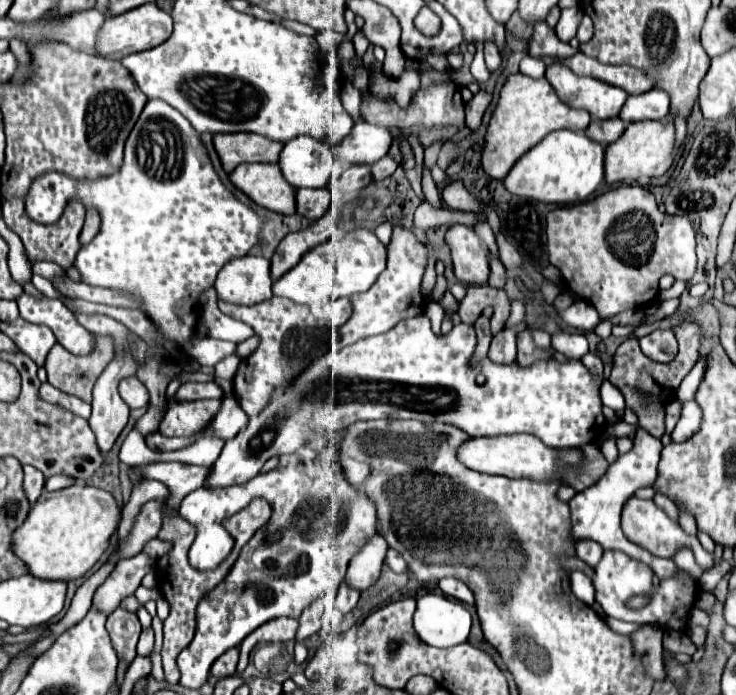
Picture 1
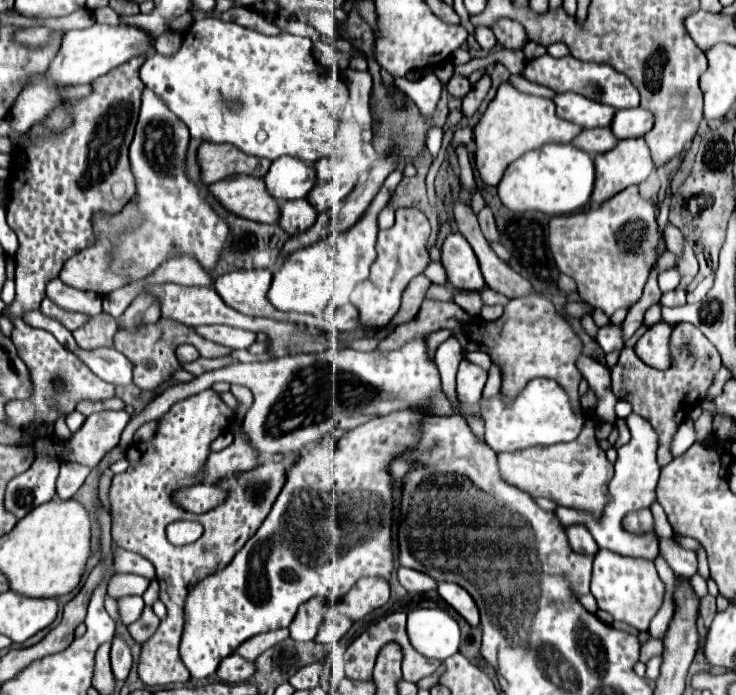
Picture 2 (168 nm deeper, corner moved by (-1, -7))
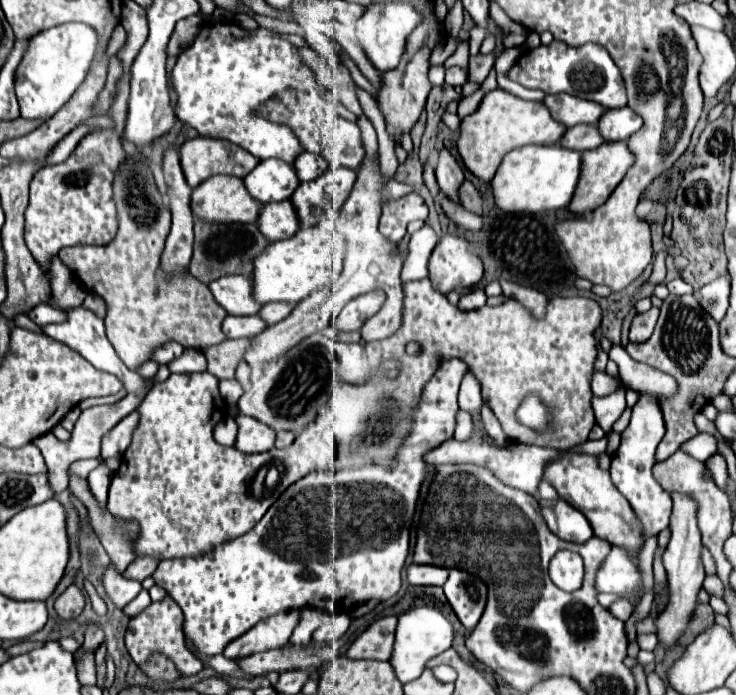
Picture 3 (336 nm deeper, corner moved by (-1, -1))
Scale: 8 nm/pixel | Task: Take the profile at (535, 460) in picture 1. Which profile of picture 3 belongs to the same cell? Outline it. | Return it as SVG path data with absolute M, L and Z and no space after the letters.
M564 452L560 458L546 464L544 480L556 488L562 500L566 500L586 516L586 520L594 528L594 536L604 538L614 546L626 546L634 556L638 556L638 550L644 544L644 538L640 536L640 522L636 520L636 514L632 512L628 500L620 496L610 478L610 472L600 468L598 456L584 452Z

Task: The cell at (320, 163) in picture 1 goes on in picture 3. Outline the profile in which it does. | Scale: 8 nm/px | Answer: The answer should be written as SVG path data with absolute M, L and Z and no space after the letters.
M268 158L260 162L244 178L244 184L256 200L262 200L262 204L268 204L268 202L288 200L298 188L300 180L292 164L280 158Z

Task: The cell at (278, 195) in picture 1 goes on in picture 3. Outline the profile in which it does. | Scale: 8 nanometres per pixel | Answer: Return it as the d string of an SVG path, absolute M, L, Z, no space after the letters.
M218 174L192 192L192 210L204 220L246 224L258 220L262 204L252 200L242 178Z

